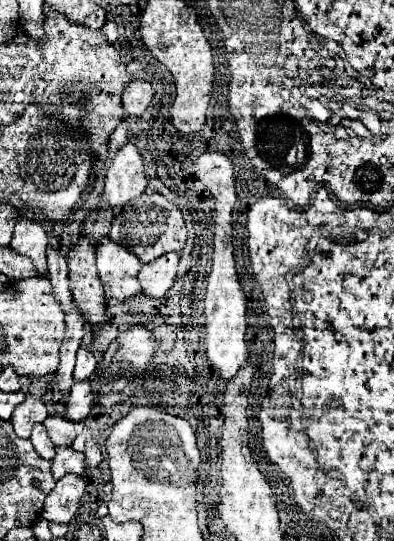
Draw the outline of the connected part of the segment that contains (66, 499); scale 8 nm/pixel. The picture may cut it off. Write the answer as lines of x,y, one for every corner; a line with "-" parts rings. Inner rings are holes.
79,475
61,477
45,499
43,517
51,523
69,523
83,497
85,483

